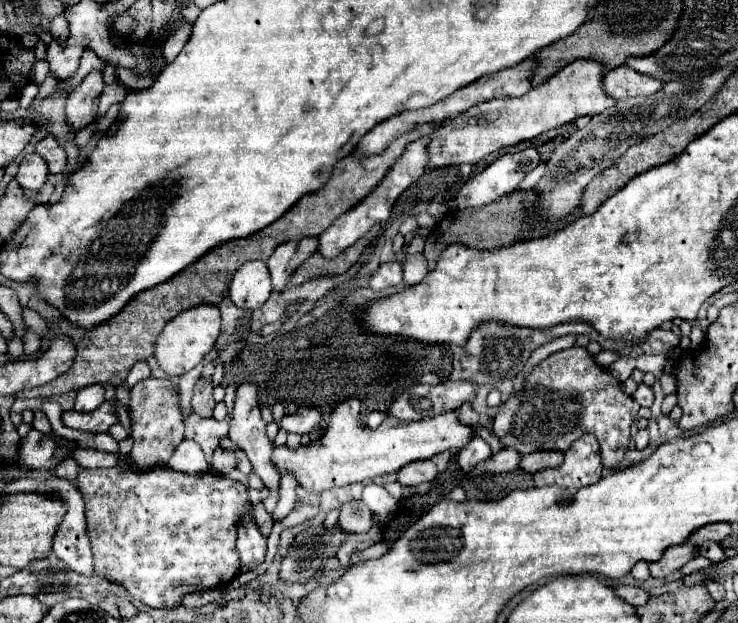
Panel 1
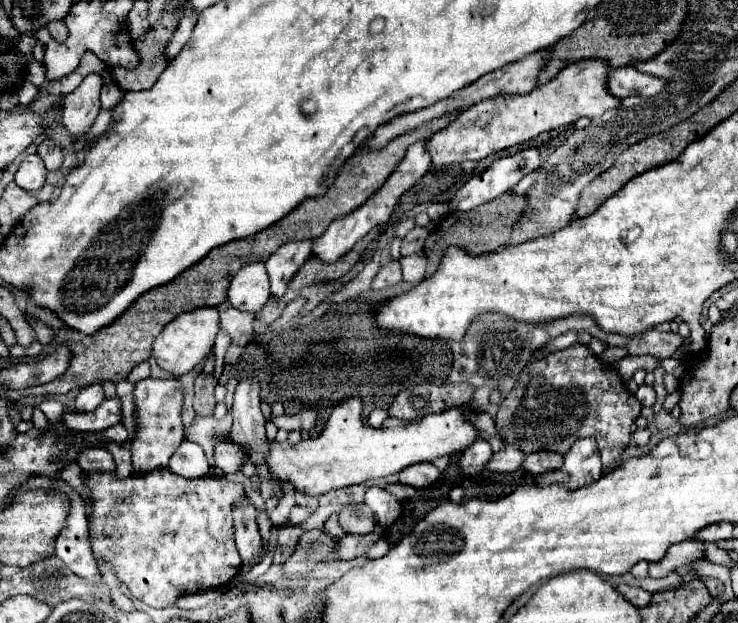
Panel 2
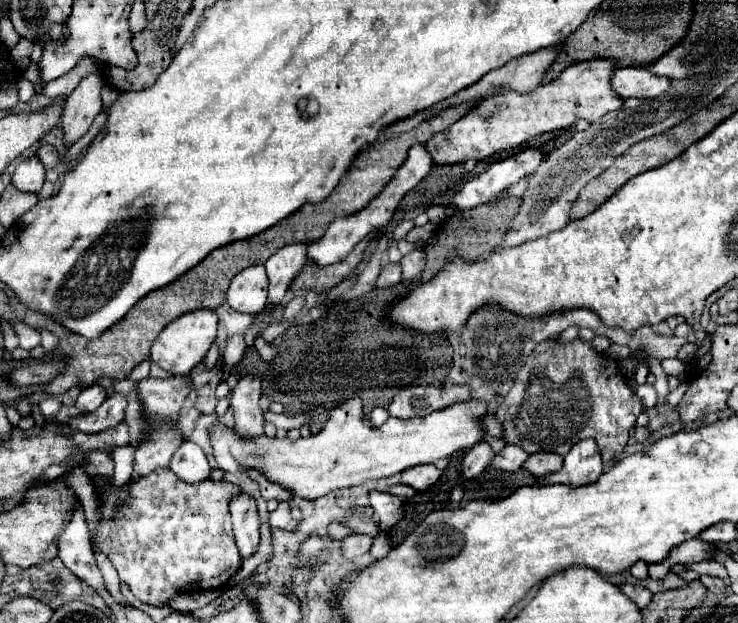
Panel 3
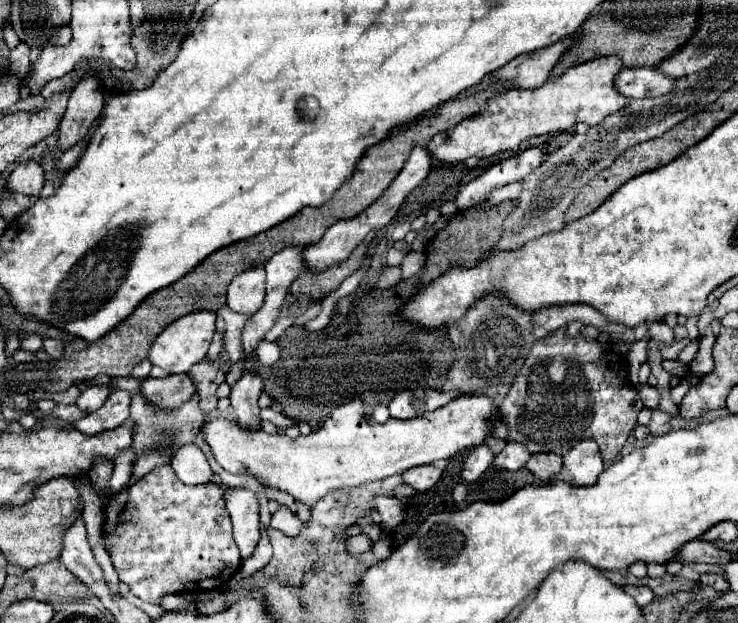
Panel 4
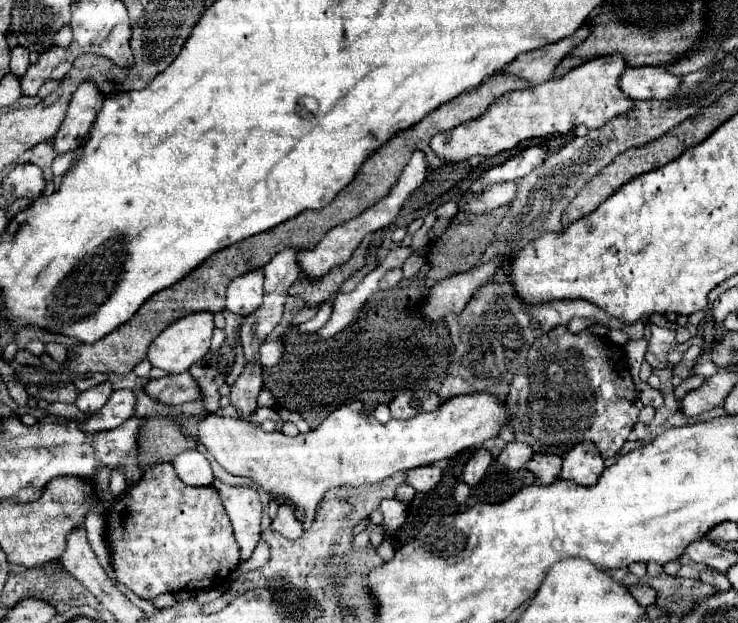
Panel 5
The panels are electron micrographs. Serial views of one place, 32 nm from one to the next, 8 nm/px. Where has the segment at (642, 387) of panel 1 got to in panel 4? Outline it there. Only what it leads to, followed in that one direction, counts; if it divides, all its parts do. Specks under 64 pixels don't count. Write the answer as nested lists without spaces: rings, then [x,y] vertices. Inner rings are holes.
[[[640,384],[640,386],[636,388],[636,392],[638,392],[638,396],[640,396],[640,400],[644,402],[646,408],[656,408],[656,406],[658,406],[660,396],[658,396],[658,390],[656,390],[654,386],[650,386],[650,384]]]

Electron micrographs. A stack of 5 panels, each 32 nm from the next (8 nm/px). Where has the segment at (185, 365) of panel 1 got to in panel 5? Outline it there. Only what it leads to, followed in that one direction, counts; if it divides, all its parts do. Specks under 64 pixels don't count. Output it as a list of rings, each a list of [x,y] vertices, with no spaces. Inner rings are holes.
[[[194,312],[176,322],[172,322],[150,346],[148,360],[152,366],[166,370],[168,374],[188,372],[192,364],[202,360],[210,350],[210,340],[214,332],[214,314],[212,312]]]

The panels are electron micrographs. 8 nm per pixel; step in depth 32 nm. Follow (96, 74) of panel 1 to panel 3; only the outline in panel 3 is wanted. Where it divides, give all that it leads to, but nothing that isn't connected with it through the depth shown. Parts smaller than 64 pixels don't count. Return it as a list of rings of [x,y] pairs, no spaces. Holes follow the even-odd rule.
[[[88,74],[76,86],[76,90],[70,96],[66,96],[62,112],[62,128],[64,128],[64,140],[68,144],[74,144],[78,138],[82,138],[92,126],[94,118],[102,112],[100,102],[102,84],[104,80],[100,74]]]

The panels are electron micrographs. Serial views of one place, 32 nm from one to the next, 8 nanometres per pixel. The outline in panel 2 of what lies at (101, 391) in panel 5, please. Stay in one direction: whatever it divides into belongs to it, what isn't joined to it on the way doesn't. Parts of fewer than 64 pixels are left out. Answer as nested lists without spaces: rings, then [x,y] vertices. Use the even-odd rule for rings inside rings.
[[[92,384],[80,390],[76,396],[76,410],[78,412],[92,412],[104,402],[104,388],[102,384]]]

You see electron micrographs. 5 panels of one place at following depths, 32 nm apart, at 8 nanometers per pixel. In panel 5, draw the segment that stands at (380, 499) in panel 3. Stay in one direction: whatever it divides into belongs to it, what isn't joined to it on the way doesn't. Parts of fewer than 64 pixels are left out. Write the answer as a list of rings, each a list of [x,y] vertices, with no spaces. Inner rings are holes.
[[[396,498],[380,500],[380,510],[384,514],[384,524],[382,526],[384,526],[384,530],[388,534],[396,532],[404,524],[404,520],[406,520],[406,504],[396,500]]]

